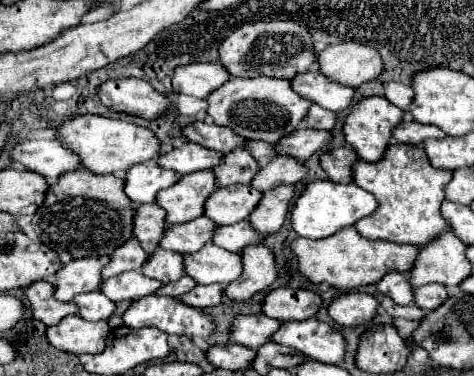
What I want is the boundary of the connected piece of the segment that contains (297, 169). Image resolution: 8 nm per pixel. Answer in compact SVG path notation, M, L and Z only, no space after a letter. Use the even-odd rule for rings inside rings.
M277 156L265 168L261 168L261 174L253 178L251 186L257 186L257 190L267 192L281 184L297 184L307 176L307 172L309 168L301 160L293 156Z

